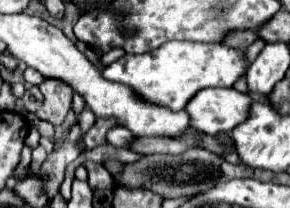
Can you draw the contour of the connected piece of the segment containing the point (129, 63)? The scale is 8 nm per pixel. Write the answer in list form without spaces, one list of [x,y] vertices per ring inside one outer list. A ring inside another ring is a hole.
[[[166,42],[158,50],[154,50],[154,54],[124,54],[120,60],[106,66],[102,74],[108,80],[128,84],[148,102],[162,104],[170,110],[182,110],[188,100],[202,88],[234,86],[234,82],[246,74],[246,68],[248,60],[244,52],[228,48],[226,44]]]

